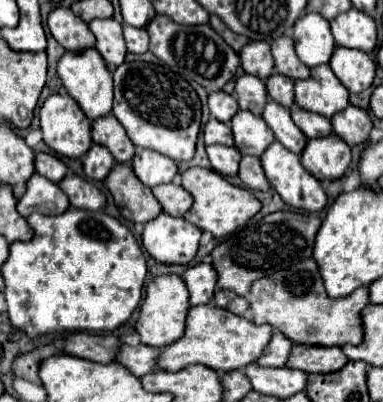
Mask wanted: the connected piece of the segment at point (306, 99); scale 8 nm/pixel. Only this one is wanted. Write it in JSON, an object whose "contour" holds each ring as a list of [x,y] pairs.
{"contour":[[[329,64],[311,70],[309,80],[295,82],[295,104],[303,110],[331,118],[349,106],[349,92],[331,72]]]}

